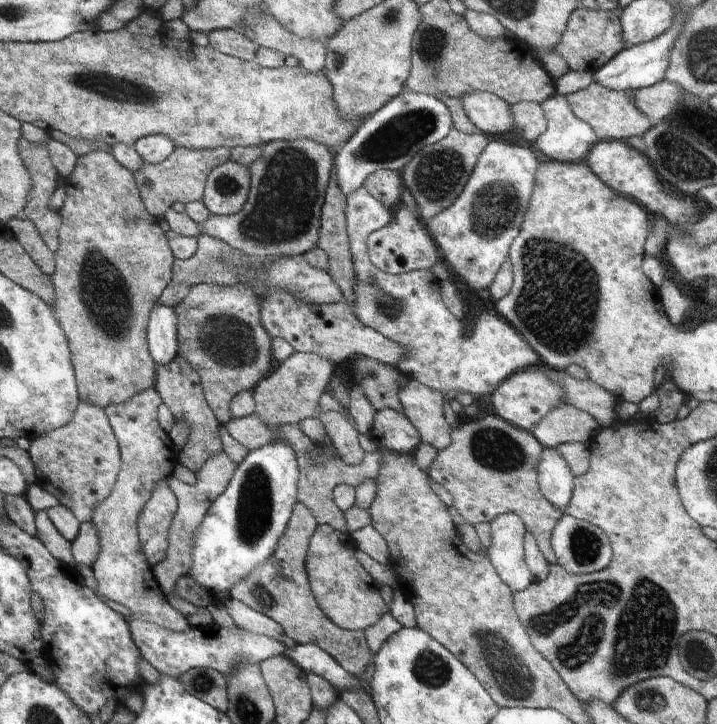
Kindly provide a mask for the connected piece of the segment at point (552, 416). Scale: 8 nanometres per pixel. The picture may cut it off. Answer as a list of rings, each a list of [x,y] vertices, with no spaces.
[[[562,402],[551,408],[530,432],[543,447],[557,447],[562,443],[589,442],[599,425],[587,412]]]

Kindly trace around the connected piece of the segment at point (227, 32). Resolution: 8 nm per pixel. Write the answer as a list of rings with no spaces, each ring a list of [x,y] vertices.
[[[216,29],[208,33],[209,45],[225,55],[254,61],[259,44],[236,29]]]

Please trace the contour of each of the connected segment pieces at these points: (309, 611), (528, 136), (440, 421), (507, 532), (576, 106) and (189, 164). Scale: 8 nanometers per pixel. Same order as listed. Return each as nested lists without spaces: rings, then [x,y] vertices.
[[[300,501],[293,511],[284,532],[279,536],[270,557],[229,590],[231,599],[243,602],[261,615],[282,626],[286,635],[300,645],[318,645],[332,655],[345,671],[358,677],[370,671],[371,654],[365,639],[365,631],[349,631],[333,623],[319,607],[308,580],[305,567],[309,540],[318,526],[312,512]]]
[[[520,101],[509,107],[513,116],[513,130],[526,142],[534,144],[538,135],[547,129],[547,118],[542,107],[532,101]]]
[[[402,374],[402,380],[404,382],[398,389],[398,398],[402,403],[403,413],[418,431],[421,442],[434,446],[440,452],[451,443],[450,426],[443,415],[445,396],[420,384],[417,380],[404,376],[404,374]]]
[[[504,513],[490,522],[492,544],[486,554],[498,576],[513,591],[523,591],[534,580],[527,567],[523,520],[516,513]]]
[[[592,83],[588,88],[565,95],[570,110],[582,122],[592,127],[600,141],[625,141],[632,136],[643,136],[653,127],[651,120],[634,106],[632,91],[613,91],[601,84]]]
[[[175,147],[172,154],[158,164],[143,162],[134,178],[137,184],[145,210],[156,220],[163,219],[165,209],[169,209],[174,202],[189,203],[201,201],[204,185],[211,170],[231,160],[231,150],[226,147],[217,149],[202,149],[192,151],[184,147]]]

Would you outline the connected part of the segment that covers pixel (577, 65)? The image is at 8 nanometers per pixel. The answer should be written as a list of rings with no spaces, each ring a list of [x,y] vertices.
[[[579,6],[570,14],[567,29],[557,44],[557,53],[564,57],[570,71],[588,71],[593,73],[603,67],[612,57],[615,57],[622,49],[623,43],[622,27],[619,12],[592,10]]]

